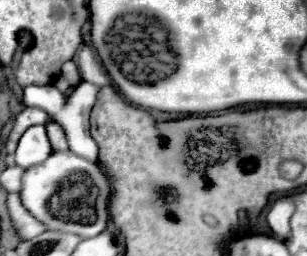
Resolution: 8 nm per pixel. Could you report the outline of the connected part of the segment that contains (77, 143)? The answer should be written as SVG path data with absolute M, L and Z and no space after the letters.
M77 86L73 88L67 96L65 96L65 102L63 102L63 94L53 90L53 88L37 88L39 94L37 94L37 100L31 100L31 94L29 94L29 88L25 88L25 98L23 98L23 104L25 106L35 106L35 108L41 108L49 114L49 118L53 122L57 122L65 136L67 136L67 142L69 142L69 150L89 162L97 162L97 144L95 140L91 138L89 134L89 112L95 104L95 96L97 96L97 88L91 88L91 86Z

